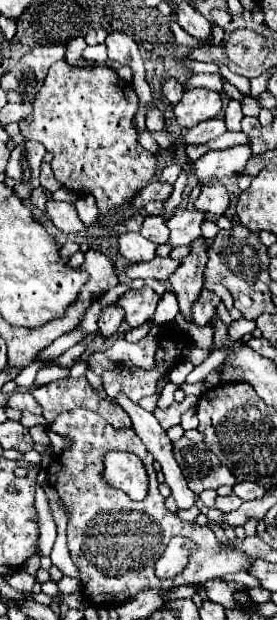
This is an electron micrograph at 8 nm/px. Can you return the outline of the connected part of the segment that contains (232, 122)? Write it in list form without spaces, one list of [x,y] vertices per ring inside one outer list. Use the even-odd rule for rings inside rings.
[[[231,100],[225,108],[225,124],[227,124],[227,130],[229,132],[237,132],[239,126],[241,126],[241,118],[243,118],[243,112],[241,112],[241,104],[237,100]]]

